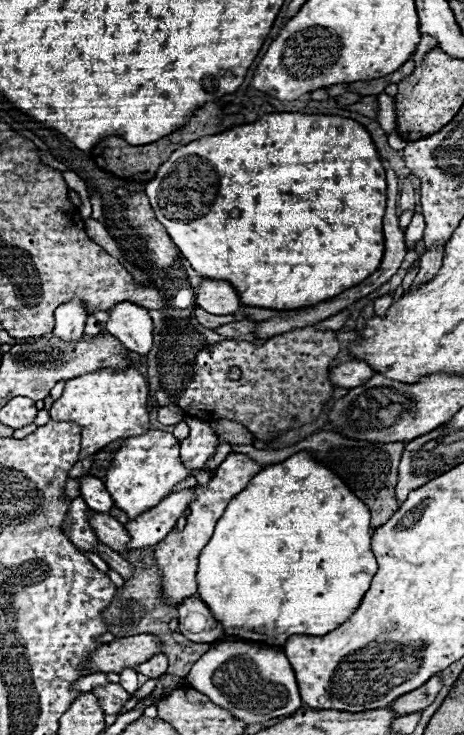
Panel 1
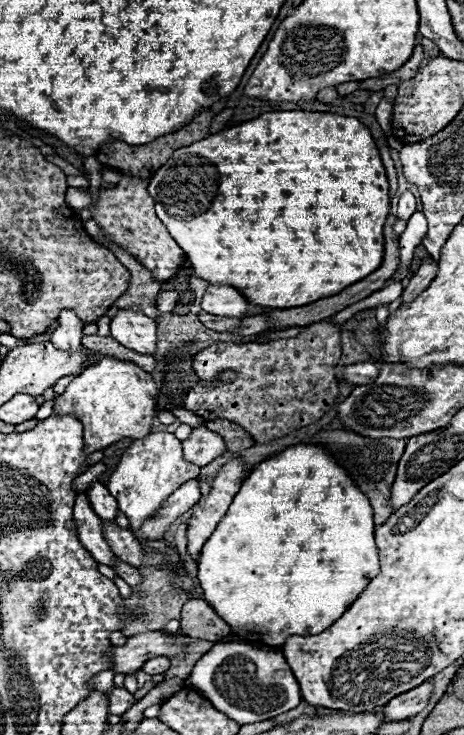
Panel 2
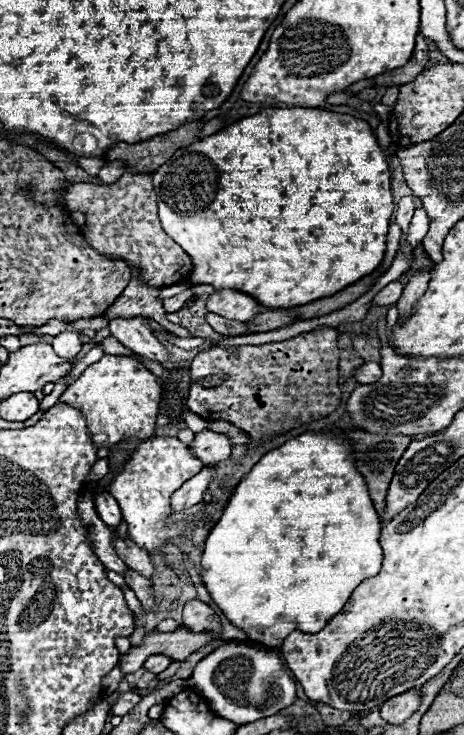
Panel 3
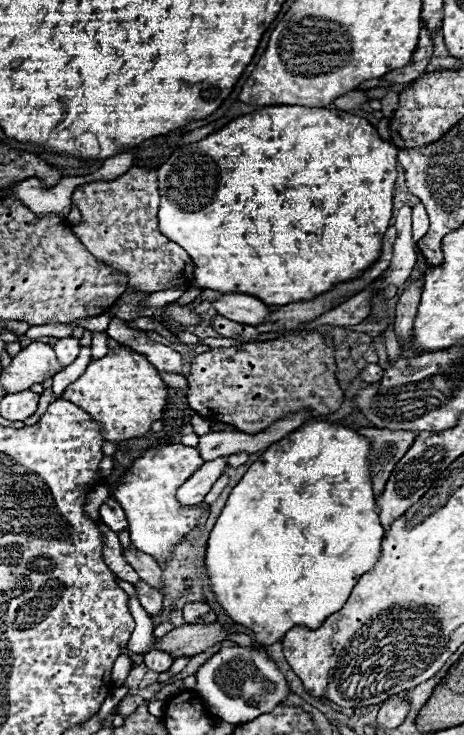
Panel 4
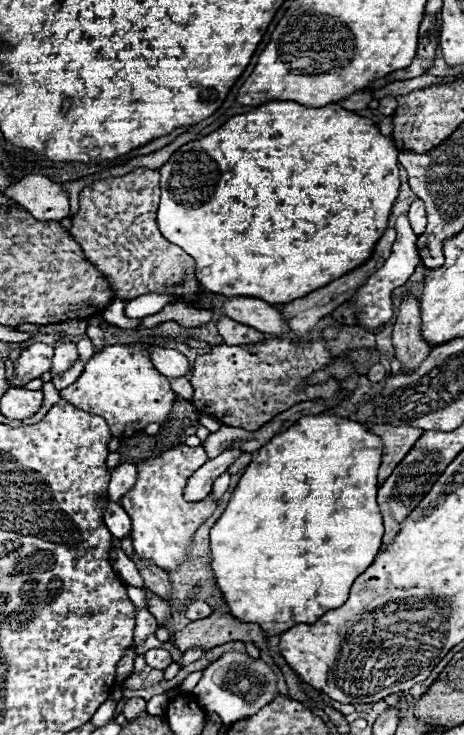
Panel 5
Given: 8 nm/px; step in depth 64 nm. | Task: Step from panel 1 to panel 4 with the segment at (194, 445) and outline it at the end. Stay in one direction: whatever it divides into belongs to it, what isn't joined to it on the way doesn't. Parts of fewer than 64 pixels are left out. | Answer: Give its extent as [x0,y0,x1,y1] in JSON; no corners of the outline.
[198,412,308,462]

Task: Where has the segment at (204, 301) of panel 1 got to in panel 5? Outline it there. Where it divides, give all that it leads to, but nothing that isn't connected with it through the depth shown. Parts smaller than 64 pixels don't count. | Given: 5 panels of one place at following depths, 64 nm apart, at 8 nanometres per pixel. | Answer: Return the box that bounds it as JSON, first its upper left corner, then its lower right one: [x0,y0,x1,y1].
[224,296,288,336]

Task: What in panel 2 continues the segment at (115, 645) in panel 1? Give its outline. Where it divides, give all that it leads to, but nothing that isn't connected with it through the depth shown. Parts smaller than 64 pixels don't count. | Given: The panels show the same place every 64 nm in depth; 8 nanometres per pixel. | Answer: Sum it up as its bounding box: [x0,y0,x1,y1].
[110,632,192,674]

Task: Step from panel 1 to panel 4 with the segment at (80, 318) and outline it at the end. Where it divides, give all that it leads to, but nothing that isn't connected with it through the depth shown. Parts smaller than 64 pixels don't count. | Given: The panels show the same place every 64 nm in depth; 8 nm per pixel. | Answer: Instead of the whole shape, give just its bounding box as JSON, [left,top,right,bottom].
[54,336,80,366]

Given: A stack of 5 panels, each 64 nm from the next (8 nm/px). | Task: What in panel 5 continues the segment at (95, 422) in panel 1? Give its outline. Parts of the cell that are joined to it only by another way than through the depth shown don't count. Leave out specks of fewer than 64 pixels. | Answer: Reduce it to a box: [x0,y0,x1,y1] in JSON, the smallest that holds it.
[60,342,174,438]

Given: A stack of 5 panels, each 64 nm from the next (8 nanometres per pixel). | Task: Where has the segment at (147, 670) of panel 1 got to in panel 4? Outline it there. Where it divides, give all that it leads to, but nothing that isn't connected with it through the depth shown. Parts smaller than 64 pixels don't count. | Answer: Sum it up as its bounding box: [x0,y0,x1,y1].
[144,652,172,672]

